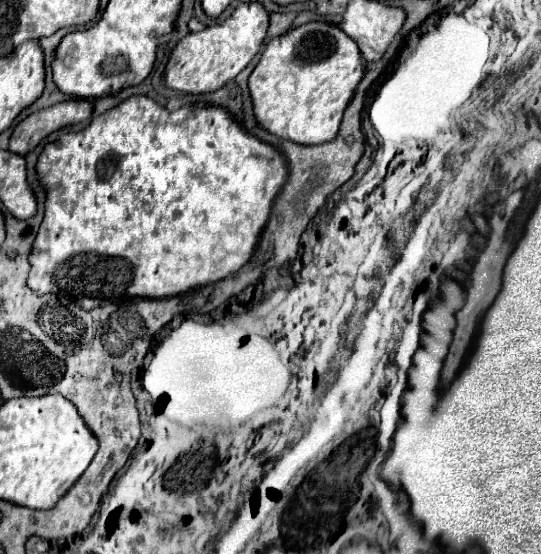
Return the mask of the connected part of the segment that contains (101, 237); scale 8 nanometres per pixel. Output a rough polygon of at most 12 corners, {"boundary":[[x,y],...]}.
{"boundary":[[130,96],[48,142],[28,286],[238,272],[288,180],[222,106]]}

